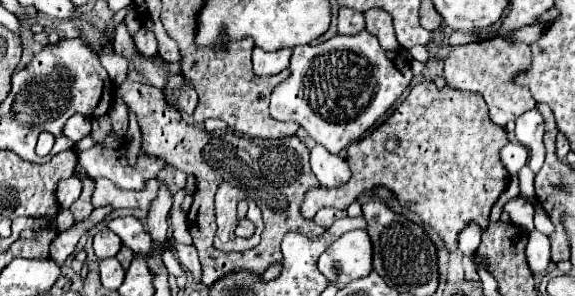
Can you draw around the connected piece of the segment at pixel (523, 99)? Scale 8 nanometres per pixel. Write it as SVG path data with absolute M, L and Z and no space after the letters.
M501 37L469 43L457 47L445 61L445 81L451 89L463 89L481 93L489 105L489 117L495 125L505 127L509 121L515 121L519 115L535 107L535 99L527 91L527 87L517 87L511 83L511 77L517 69L527 69L531 63L531 49L525 43L509 43Z

